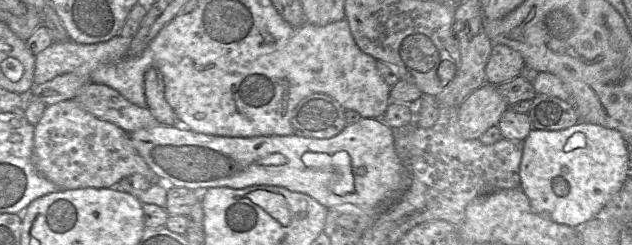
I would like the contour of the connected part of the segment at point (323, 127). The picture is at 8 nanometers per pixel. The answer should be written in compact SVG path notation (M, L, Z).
M315 93L302 99L293 111L293 134L301 137L329 139L345 127L345 109L332 97Z

